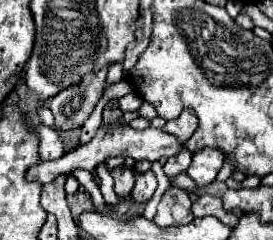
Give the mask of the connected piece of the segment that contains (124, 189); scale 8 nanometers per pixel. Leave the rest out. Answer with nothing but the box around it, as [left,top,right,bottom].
[111,166,135,198]

